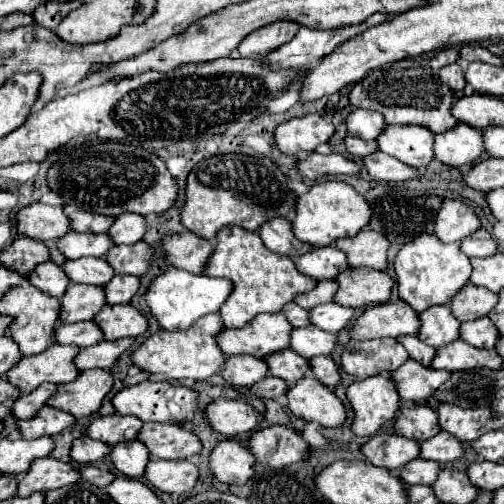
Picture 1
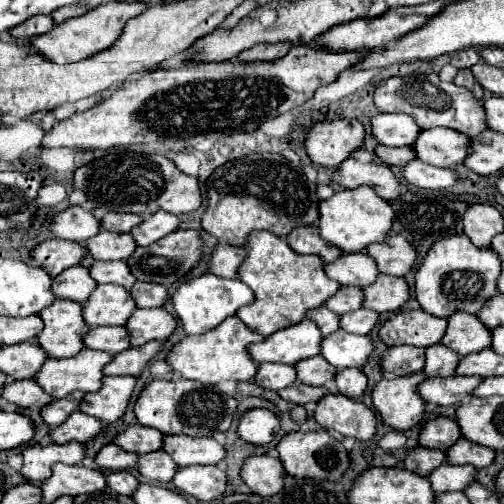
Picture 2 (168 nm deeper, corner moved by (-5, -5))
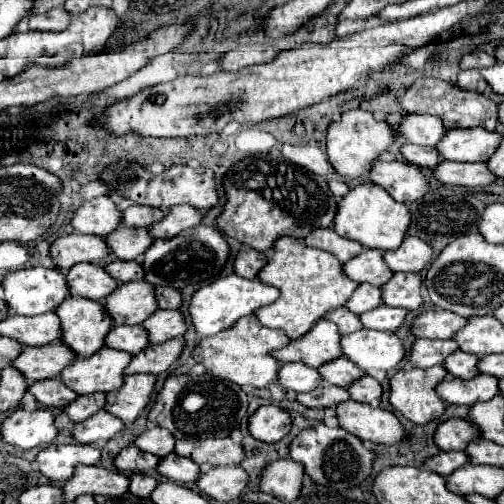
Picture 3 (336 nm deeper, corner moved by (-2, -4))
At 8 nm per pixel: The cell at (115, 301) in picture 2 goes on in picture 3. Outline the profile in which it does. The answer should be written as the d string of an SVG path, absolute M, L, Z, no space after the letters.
M127 282L103 300L105 312L115 324L141 324L157 310L153 286L147 282Z

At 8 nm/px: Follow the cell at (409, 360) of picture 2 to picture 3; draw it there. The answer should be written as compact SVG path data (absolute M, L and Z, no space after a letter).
M415 340L409 352L409 362L415 368L431 368L445 362L453 350L457 350L453 340Z

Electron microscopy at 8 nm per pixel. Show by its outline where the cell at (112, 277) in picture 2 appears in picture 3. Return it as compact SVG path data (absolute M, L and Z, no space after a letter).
M115 260L111 264L105 266L107 274L113 276L117 282L131 282L131 280L143 280L143 270L141 270L141 264L139 262L123 262L123 260Z

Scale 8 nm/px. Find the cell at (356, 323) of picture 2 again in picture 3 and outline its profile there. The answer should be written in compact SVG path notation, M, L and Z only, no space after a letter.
M377 306L365 314L359 316L363 328L371 328L371 330L385 330L385 332L393 332L395 328L401 326L403 318L405 318L405 310L401 308L389 308L389 306Z

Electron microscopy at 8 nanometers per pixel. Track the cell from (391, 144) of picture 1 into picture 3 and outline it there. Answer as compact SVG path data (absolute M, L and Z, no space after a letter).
M481 128L447 130L435 144L435 150L443 160L453 162L485 162L499 146L499 134Z

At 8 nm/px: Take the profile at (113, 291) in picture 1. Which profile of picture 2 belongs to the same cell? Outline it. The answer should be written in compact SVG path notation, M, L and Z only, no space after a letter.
M136 281L130 291L132 291L132 297L136 299L138 307L162 307L166 303L166 299L168 299L166 287L156 285L156 283Z

